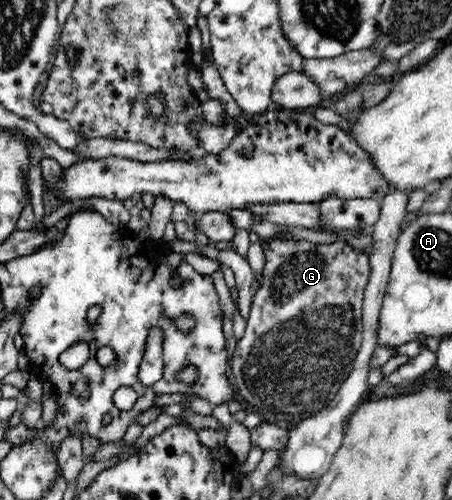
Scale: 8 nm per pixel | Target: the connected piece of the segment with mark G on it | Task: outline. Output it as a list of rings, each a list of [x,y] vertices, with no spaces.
[[[277,236],[260,242],[265,253],[265,270],[259,289],[253,292],[251,308],[246,320],[246,329],[241,340],[235,346],[235,352],[231,358],[231,372],[236,377],[236,386],[242,398],[251,406],[257,406],[261,411],[281,412],[283,414],[304,414],[305,412],[319,412],[325,408],[339,390],[341,384],[353,370],[353,361],[357,357],[362,346],[363,334],[363,300],[364,291],[370,280],[370,260],[369,257],[359,251],[351,249],[343,241],[333,242],[333,244],[313,244],[307,240],[295,240],[295,236]]]

